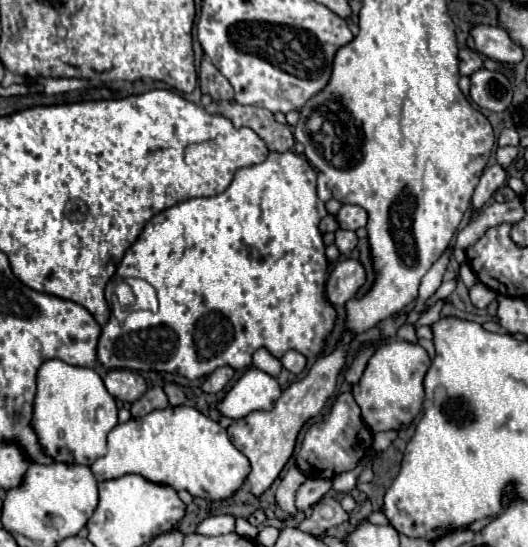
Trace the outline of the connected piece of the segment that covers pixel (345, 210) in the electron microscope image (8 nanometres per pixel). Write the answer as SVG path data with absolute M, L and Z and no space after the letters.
M342 205L342 209L338 211L336 219L338 219L338 223L340 223L342 229L356 231L360 227L366 227L368 213L366 213L366 209L362 209L358 205Z

